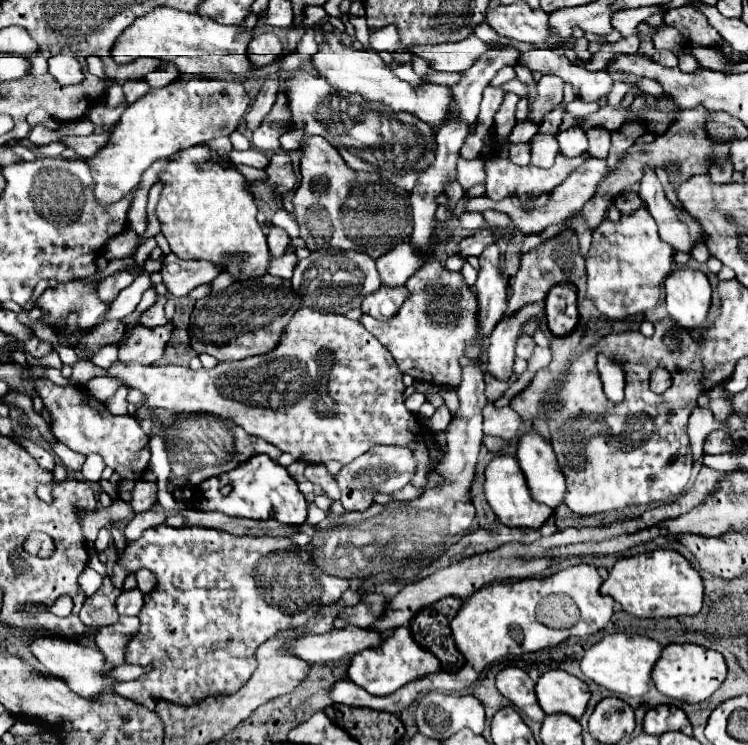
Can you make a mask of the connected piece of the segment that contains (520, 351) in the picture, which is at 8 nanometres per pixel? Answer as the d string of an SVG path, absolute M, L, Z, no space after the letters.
M522 336L520 340L518 340L518 344L516 344L516 356L520 356L520 358L524 358L524 360L528 360L530 356L532 356L532 350L534 350L534 340L532 338L526 338L526 336Z

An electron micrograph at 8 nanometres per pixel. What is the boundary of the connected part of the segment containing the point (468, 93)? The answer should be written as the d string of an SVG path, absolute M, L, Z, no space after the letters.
M490 50L482 58L478 58L470 70L464 72L460 84L452 86L452 92L456 92L456 100L460 100L460 112L464 112L464 120L478 120L482 90L492 82L500 68L514 66L516 58L518 52Z

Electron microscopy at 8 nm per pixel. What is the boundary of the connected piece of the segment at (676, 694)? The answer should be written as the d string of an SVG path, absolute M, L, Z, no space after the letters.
M670 644L662 650L662 656L652 668L652 680L658 692L662 692L664 696L696 704L710 698L718 690L718 686L726 680L726 672L728 668L724 656L718 654L716 650L706 650L698 644Z

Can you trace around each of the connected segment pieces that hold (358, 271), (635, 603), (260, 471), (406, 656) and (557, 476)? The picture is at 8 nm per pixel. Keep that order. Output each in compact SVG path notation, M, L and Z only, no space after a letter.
M312 252L308 258L298 260L292 276L292 290L300 296L302 306L346 314L352 308L358 308L362 300L380 288L380 276L376 272L376 264L368 254L360 252L342 252L328 254L328 252Z
M654 550L620 558L604 580L600 592L612 596L624 612L636 618L696 616L702 608L702 578L690 562L674 550Z
M252 456L230 472L212 476L198 486L184 484L174 488L174 498L182 502L190 510L220 510L228 516L236 518L252 518L252 520L278 520L280 524L304 524L306 522L306 500L298 490L296 480L288 474L284 466L270 460L268 456Z
M400 626L394 630L392 636L384 640L384 644L380 644L380 648L370 648L354 654L348 668L348 678L372 696L388 696L396 692L400 686L424 678L428 674L434 674L438 670L440 670L440 660L432 652L420 648L412 640L412 634L406 626Z
M532 430L520 438L516 458L532 498L550 508L558 508L564 502L568 486L550 442Z

